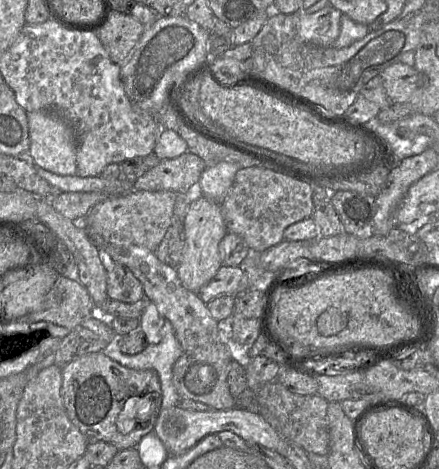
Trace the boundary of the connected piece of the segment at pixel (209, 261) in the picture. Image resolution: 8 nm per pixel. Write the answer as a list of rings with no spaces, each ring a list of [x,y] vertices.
[[[193,193],[184,218],[184,253],[176,268],[177,275],[186,289],[198,293],[216,275],[222,265],[219,245],[227,233],[221,205]]]

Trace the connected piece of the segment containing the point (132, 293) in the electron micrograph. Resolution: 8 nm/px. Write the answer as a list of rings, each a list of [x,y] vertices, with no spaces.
[[[108,263],[107,296],[125,303],[144,303],[142,283],[121,264]]]

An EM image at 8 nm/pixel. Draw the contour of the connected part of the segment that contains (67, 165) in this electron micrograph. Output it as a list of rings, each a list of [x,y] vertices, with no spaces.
[[[27,112],[30,146],[28,158],[35,165],[59,175],[76,175],[78,140],[74,128],[52,112]]]

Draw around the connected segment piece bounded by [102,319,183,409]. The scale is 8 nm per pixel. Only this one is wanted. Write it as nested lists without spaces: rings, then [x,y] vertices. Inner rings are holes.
[[[165,319],[162,327],[161,341],[157,344],[148,344],[147,347],[138,354],[124,354],[115,346],[106,347],[102,351],[109,358],[126,368],[156,371],[162,389],[161,408],[167,409],[177,405],[180,397],[173,385],[173,366],[183,354],[183,349],[168,319]]]

